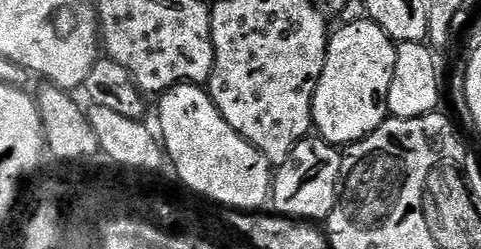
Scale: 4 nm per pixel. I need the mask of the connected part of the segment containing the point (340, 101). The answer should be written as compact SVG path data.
M363 20L361 22L347 22L339 25L339 30L329 35L326 43L326 59L324 72L318 81L314 93L314 121L313 129L325 142L335 148L345 148L352 142L367 138L380 124L386 121L388 111L388 88L392 88L392 72L396 68L396 52L398 47L393 38L387 36L384 28L376 23Z

